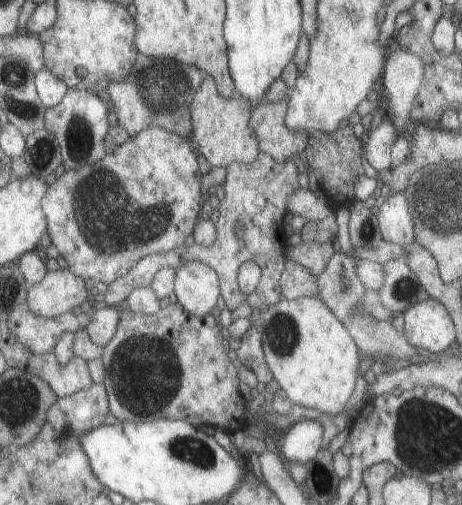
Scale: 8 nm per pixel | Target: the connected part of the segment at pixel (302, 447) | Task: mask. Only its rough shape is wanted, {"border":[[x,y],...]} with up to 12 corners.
{"border":[[320,420],[296,422],[280,448],[288,462],[308,464],[324,444]]}

